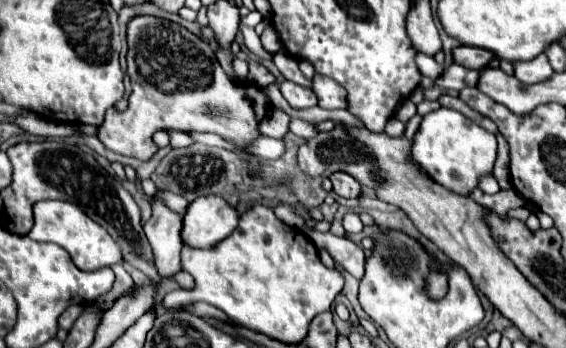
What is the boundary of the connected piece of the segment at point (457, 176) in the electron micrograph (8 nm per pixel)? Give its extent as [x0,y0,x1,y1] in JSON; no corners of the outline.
[411,108,497,194]

